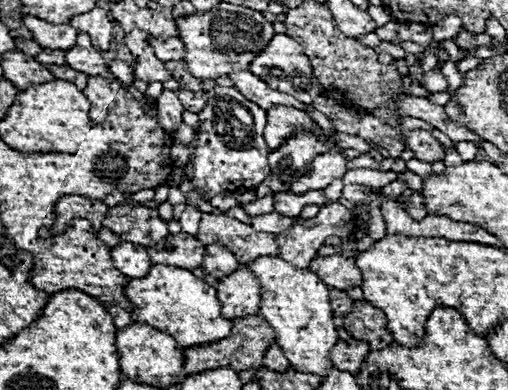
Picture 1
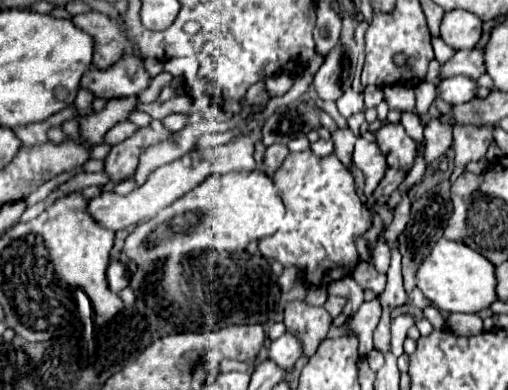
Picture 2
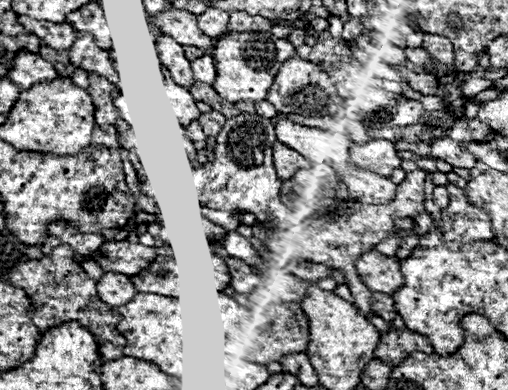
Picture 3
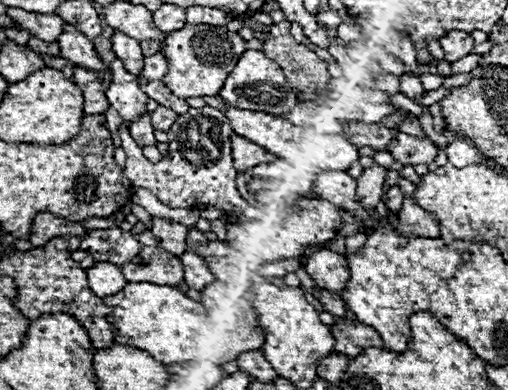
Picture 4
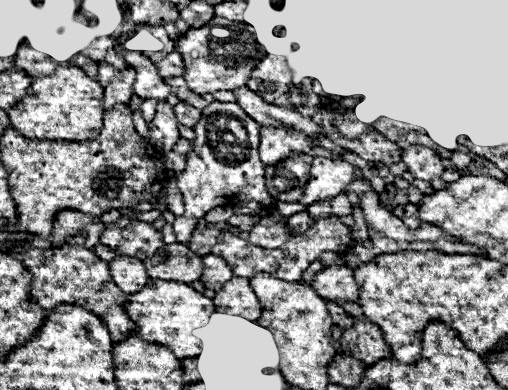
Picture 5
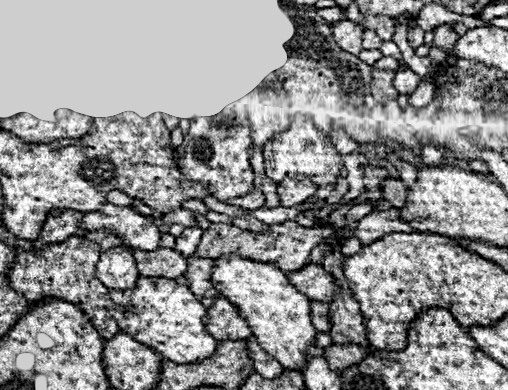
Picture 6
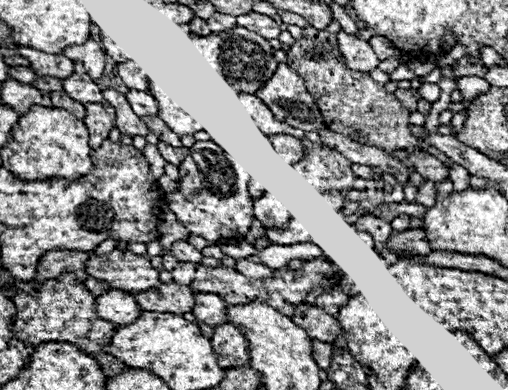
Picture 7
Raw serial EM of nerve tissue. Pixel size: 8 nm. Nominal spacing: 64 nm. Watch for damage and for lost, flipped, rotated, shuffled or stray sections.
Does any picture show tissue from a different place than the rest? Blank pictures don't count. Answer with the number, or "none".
2

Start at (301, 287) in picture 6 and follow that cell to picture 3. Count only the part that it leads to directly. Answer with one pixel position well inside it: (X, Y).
(382, 273)

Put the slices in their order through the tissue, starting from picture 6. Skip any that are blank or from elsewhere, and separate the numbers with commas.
6, 7, 1, 5, 4, 3

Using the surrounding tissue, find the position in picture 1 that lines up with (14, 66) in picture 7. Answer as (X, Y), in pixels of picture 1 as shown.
(14, 37)

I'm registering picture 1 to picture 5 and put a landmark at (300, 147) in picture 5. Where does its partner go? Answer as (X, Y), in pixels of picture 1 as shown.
(307, 134)

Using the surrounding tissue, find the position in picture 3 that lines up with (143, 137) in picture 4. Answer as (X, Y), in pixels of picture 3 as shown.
(191, 139)

